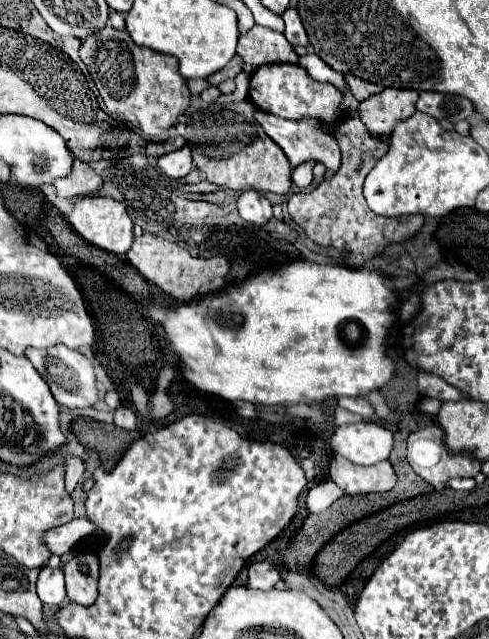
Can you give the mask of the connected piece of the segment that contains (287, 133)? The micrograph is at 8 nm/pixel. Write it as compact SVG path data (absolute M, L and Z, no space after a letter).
M256 110L254 112L256 122L260 122L260 126L264 128L264 132L284 150L284 154L288 156L292 168L306 162L306 160L316 160L322 162L326 166L328 172L336 174L336 170L340 168L340 150L338 150L338 142L334 138L332 132L324 130L324 126L316 120L286 120L286 118L278 118L274 114Z

